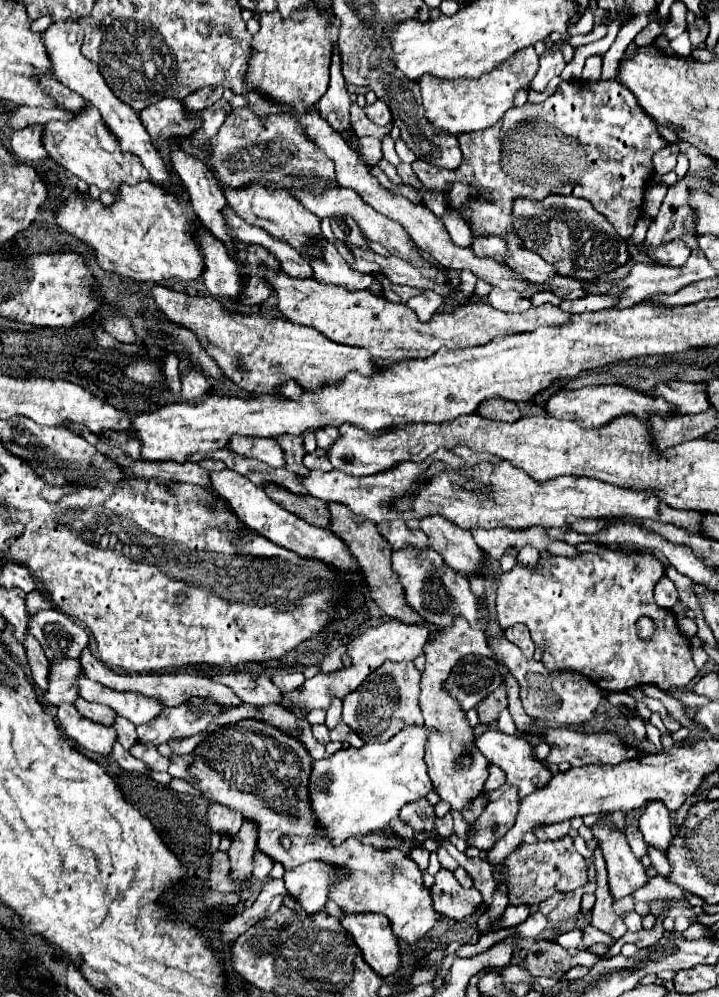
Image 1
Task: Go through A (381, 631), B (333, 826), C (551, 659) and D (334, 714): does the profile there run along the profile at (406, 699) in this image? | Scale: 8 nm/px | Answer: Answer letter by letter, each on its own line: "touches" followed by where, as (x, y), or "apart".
A: touches (374, 670)
B: touches (395, 734)
C: apart
D: touches (341, 710)

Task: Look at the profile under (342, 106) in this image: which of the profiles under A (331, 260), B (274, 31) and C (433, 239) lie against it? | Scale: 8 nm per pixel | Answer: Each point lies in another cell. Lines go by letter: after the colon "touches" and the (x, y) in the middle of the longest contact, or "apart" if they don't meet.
A: apart
B: touches (329, 74)
C: touches (327, 122)

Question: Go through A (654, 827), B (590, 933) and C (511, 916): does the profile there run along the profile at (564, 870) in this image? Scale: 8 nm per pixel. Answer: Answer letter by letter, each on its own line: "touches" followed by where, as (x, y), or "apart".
A: apart
B: apart
C: touches (523, 903)

